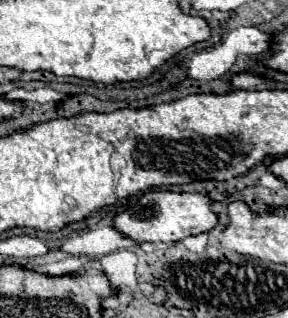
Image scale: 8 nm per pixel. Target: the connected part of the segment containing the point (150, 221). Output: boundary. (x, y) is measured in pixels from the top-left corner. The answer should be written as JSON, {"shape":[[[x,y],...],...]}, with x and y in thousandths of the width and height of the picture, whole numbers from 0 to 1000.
{"shape":[[[514,601],[479,638],[396,682],[396,714],[479,764],[604,764],[660,739],[694,739],[757,708],[757,682],[736,664],[736,626],[694,607],[597,607],[597,601]]]}

